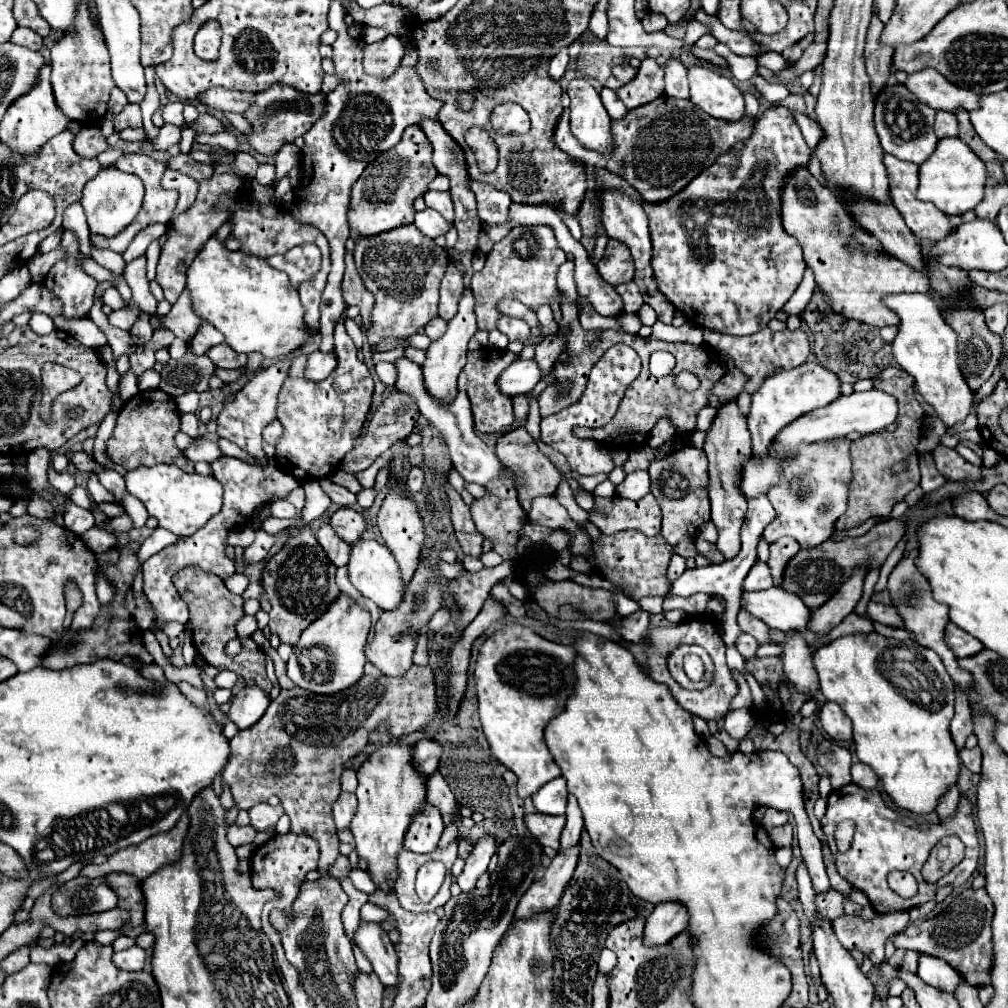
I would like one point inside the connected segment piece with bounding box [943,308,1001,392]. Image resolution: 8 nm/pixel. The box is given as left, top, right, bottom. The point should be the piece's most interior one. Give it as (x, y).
(979, 351)

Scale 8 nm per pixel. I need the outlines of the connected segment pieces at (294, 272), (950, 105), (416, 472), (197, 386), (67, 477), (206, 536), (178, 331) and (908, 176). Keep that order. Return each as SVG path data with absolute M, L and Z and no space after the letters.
M301 244L285 254L273 254L267 258L267 264L275 270L281 270L289 276L291 284L299 288L301 282L309 280L321 266L321 252L317 246Z
M933 68L909 74L905 80L905 88L933 110L945 110L955 114L959 108L967 112L979 108L977 94L953 86L945 76L941 76Z
M411 468L407 478L405 478L405 486L403 486L409 494L415 494L423 488L423 470L421 468Z
M187 348L185 356L179 360L169 360L163 366L159 388L169 396L181 396L185 392L205 392L209 390L209 380L215 374L215 364L207 354L197 356Z
M49 472L49 482L53 488L57 488L59 492L63 492L65 496L69 496L69 492L75 488L75 478L69 472Z
M221 458L221 460L213 462L211 466L213 466L213 476L223 484L223 490L225 490L223 510L217 516L213 516L205 528L197 530L197 534L183 538L183 542L163 548L161 552L153 554L149 560L143 562L143 590L157 612L155 622L157 622L159 630L167 622L175 620L175 622L187 624L187 620L189 620L189 610L183 604L179 592L175 590L171 576L185 566L199 566L201 570L217 574L219 578L229 578L231 574L235 574L233 562L225 556L227 534L239 526L249 524L251 516L255 514L255 508L277 502L277 500L285 500L289 496L289 492L299 486L299 482L291 474L285 474L283 470L275 468L273 464L267 464L265 468L255 468L237 458Z
M183 290L181 298L177 300L177 304L171 308L171 312L165 318L151 316L151 326L153 328L165 326L171 332L175 332L177 338L189 340L189 338L193 338L193 334L197 332L197 328L201 324L201 318L197 318L197 312L191 310L191 308L193 308L191 306L191 296L189 296L187 290Z
M885 154L883 158L887 174L889 174L889 190L891 190L891 198L893 204L897 206L897 210L901 212L905 224L909 226L909 230L917 236L917 238L931 238L935 242L947 238L949 234L955 232L955 226L949 222L949 218L945 214L941 214L941 210L937 210L931 202L921 202L917 200L917 186L919 186L919 166L913 162L901 162L899 158L893 158L891 154Z

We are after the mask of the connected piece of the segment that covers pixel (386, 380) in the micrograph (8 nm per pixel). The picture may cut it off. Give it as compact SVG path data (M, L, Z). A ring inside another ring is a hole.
M379 362L375 365L375 371L380 381L385 385L394 385L397 377L397 368L393 362Z

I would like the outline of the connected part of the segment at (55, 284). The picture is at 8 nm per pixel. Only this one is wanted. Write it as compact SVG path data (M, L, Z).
M69 254L67 258L55 262L45 278L45 286L49 286L49 290L53 290L61 298L65 316L73 318L89 314L97 280L83 272L83 268L79 266L79 254Z

